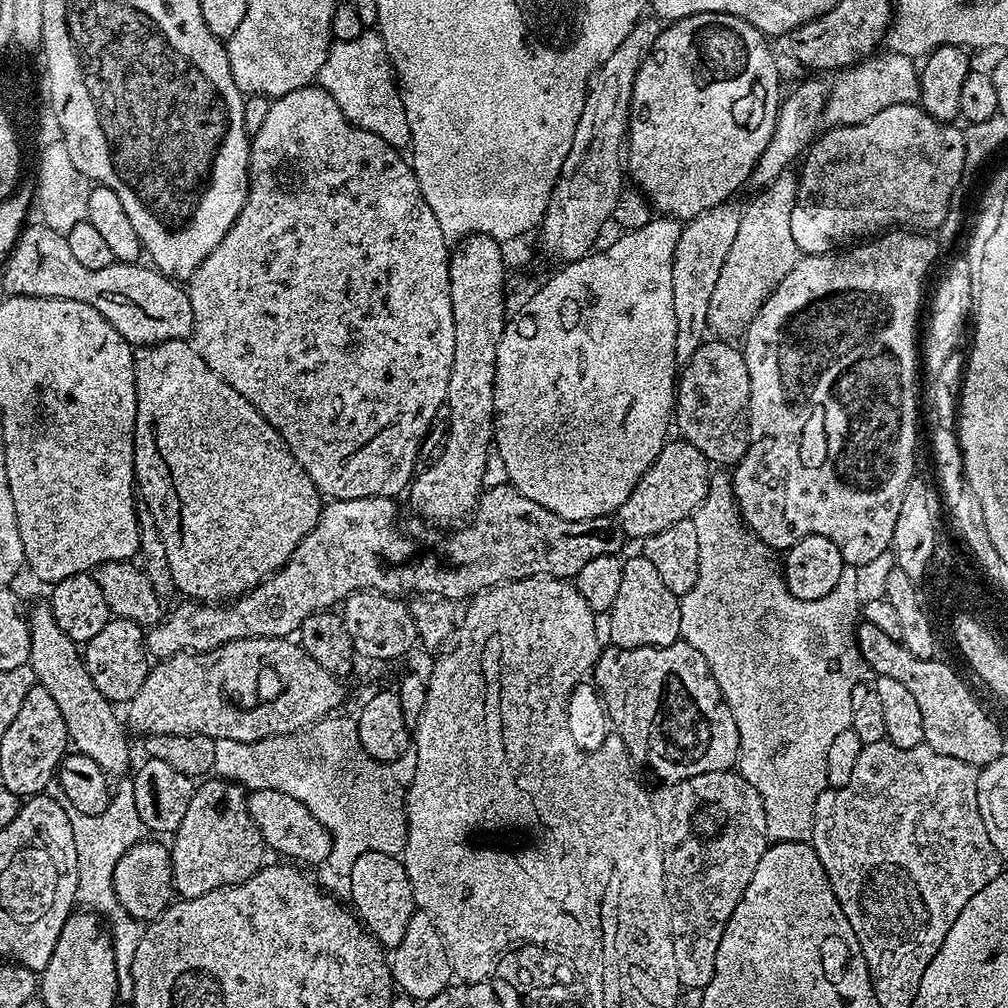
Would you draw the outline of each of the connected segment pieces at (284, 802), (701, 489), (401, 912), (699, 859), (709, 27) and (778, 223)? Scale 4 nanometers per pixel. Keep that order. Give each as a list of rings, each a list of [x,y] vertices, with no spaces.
[[[258,790],[249,791],[246,801],[250,818],[260,829],[260,836],[271,851],[273,848],[284,855],[281,857],[302,860],[306,864],[323,865],[327,861],[332,853],[332,836],[324,829],[322,822],[310,814],[307,806],[298,802],[298,798],[290,798],[290,794],[278,790]]]
[[[683,438],[676,440],[674,446],[678,450],[683,450],[684,462],[678,463],[676,468],[668,469],[666,474],[659,463],[652,464],[634,486],[630,498],[626,498],[626,502],[619,508],[618,519],[620,525],[624,527],[625,537],[643,538],[658,534],[658,530],[666,530],[674,526],[674,522],[689,519],[707,498],[710,461],[693,444],[687,444]]]
[[[381,852],[362,854],[358,862],[354,862],[346,884],[352,887],[351,907],[368,935],[385,950],[396,948],[406,934],[410,918],[418,911],[403,859]]]
[[[729,770],[727,772],[707,772],[691,776],[685,780],[675,782],[664,782],[659,785],[657,792],[651,793],[652,809],[654,818],[658,822],[660,841],[664,844],[666,863],[664,865],[664,895],[668,902],[668,911],[672,918],[672,941],[674,942],[674,962],[678,966],[678,978],[685,989],[696,988],[702,990],[714,978],[714,962],[718,958],[718,942],[722,942],[722,934],[726,930],[726,922],[730,922],[730,914],[734,914],[734,906],[742,898],[746,886],[750,886],[750,878],[754,878],[754,870],[758,870],[758,862],[762,862],[762,854],[769,846],[768,831],[766,830],[766,810],[762,806],[762,798],[750,782],[740,775],[739,771]]]
[[[703,12],[693,16],[683,16],[681,20],[673,20],[664,27],[657,31],[651,41],[650,51],[641,60],[640,69],[636,71],[636,81],[632,84],[632,99],[626,123],[626,172],[627,175],[628,172],[632,175],[631,183],[643,193],[648,204],[657,213],[681,222],[689,222],[706,212],[719,209],[724,204],[723,200],[730,199],[740,187],[743,189],[747,185],[758,158],[762,158],[762,150],[766,150],[774,134],[776,113],[782,101],[780,72],[776,69],[776,60],[768,49],[769,41],[764,33],[737,16],[731,16],[725,12]]]
[[[791,171],[781,172],[780,177],[759,193],[756,201],[739,217],[737,237],[709,300],[707,322],[713,333],[724,338],[736,338],[732,336],[745,333],[764,299],[796,265],[798,249],[794,234],[790,232],[790,220],[796,205],[797,183],[797,177]]]

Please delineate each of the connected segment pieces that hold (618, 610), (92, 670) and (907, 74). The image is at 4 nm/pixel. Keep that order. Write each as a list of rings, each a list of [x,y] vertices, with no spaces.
[[[636,554],[636,556],[627,557],[627,559],[624,560],[624,569],[622,570],[622,586],[618,586],[618,598],[614,598],[614,602],[612,603],[610,611],[607,613],[606,619],[608,619],[608,632],[606,628],[606,636],[608,639],[608,636],[613,645],[615,647],[621,649],[621,648],[661,648],[662,646],[670,646],[673,644],[676,640],[681,639],[680,634],[680,601],[672,593],[672,591],[667,588],[665,584],[662,582],[661,576],[658,574],[658,569],[655,568],[650,563],[650,558],[646,558],[642,554]]]
[[[109,618],[106,626],[102,626],[102,630],[98,630],[98,634],[94,634],[94,638],[83,645],[82,655],[94,686],[107,700],[113,702],[132,700],[150,671],[146,632],[133,620]]]
[[[887,51],[886,54],[866,58],[851,68],[839,71],[832,84],[829,85],[825,105],[822,111],[823,121],[830,126],[844,127],[846,125],[861,124],[868,121],[874,114],[888,109],[890,105],[917,103],[920,98],[920,78],[917,63],[910,57],[894,51]]]

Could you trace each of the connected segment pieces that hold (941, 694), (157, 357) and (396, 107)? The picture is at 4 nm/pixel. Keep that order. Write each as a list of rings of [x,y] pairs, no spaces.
[[[867,622],[855,625],[856,648],[868,668],[876,676],[895,678],[914,694],[918,707],[922,709],[924,743],[946,758],[958,758],[979,770],[1005,755],[1004,736],[1000,728],[988,717],[988,712],[976,701],[976,696],[964,685],[964,680],[940,658],[927,660],[910,654],[900,641],[890,638],[878,626]]]
[[[187,339],[163,340],[160,343],[137,347],[132,361],[136,379],[136,421],[132,431],[136,488],[143,507],[144,504],[148,507],[145,508],[147,515],[156,523],[162,542],[166,546],[166,558],[170,562],[170,574],[174,574],[177,593],[196,592],[199,588],[212,588],[215,584],[228,584],[236,579],[259,582],[270,576],[292,557],[302,538],[318,522],[322,514],[320,491],[316,489],[314,482],[310,482],[306,470],[302,470],[302,466],[288,449],[288,443],[277,434],[274,426],[270,426],[264,415],[253,404],[246,402],[246,398],[242,398],[242,394],[238,394],[234,386],[218,378],[218,374],[214,374],[214,370],[206,366],[206,362]]]
[[[365,30],[353,40],[335,41],[332,47],[328,49],[328,57],[320,71],[318,84],[319,87],[324,88],[332,95],[334,102],[338,102],[344,117],[352,121],[357,127],[366,128],[374,134],[378,134],[378,138],[382,138],[395,148],[404,150],[409,147],[412,131],[406,122],[406,110],[400,97],[400,89],[396,73],[392,67],[392,59],[388,56],[388,51],[379,31]]]

